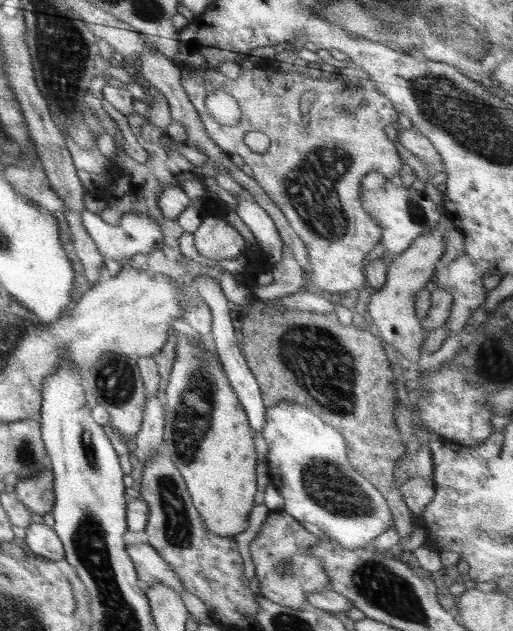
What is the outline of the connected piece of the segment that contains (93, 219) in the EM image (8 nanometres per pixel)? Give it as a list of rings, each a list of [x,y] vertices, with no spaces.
[[[85,209],[81,213],[81,220],[99,252],[120,265],[128,262],[134,254],[159,252],[162,246],[161,224],[139,211],[129,211],[116,224],[107,224],[98,214]]]

